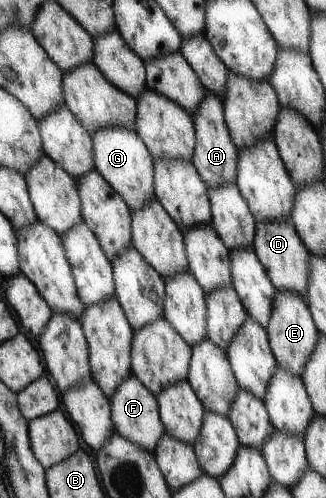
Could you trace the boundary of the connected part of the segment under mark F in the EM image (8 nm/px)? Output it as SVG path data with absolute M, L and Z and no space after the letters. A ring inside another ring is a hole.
M134 374L124 379L120 383L119 389L116 389L110 398L111 417L112 422L115 423L115 432L154 454L160 438L166 433L166 427L159 416L158 398Z

